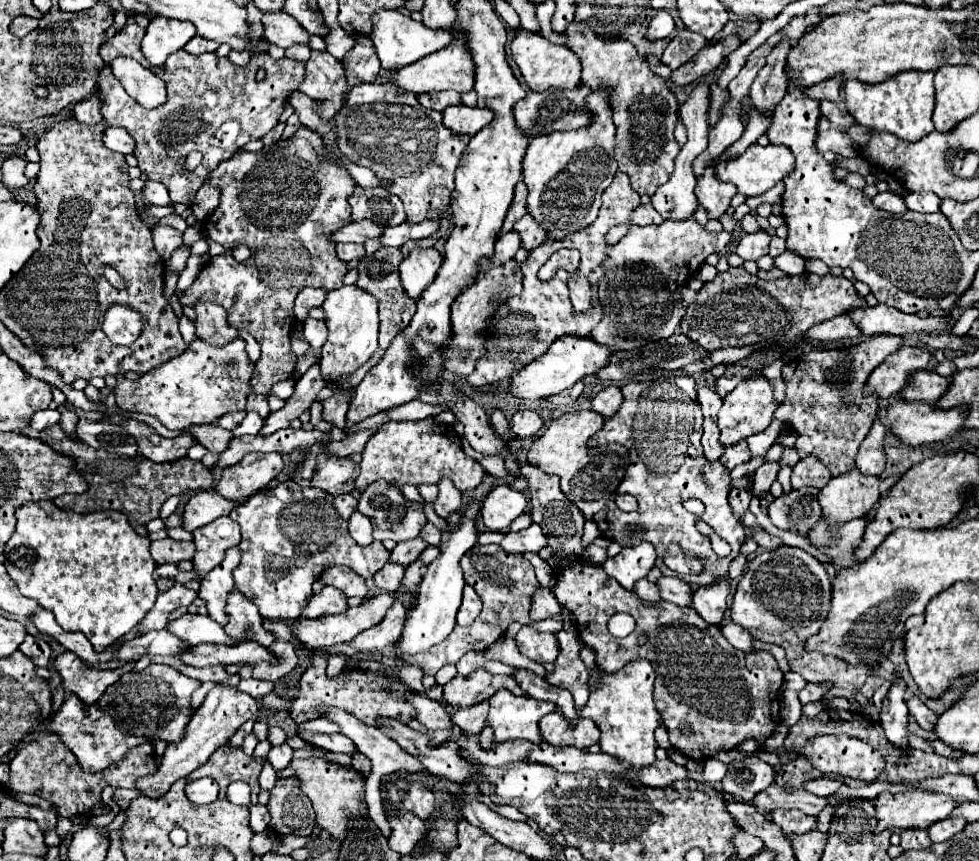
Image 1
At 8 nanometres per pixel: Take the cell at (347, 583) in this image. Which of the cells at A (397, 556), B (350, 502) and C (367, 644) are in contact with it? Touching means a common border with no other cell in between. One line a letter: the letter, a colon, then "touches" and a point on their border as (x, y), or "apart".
A: apart
B: touches (345, 566)
C: apart

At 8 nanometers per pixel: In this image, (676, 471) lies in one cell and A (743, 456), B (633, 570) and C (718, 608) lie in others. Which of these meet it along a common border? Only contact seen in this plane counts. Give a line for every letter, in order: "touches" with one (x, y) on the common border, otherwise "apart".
A: touches (723, 465)
B: touches (642, 542)
C: touches (712, 583)

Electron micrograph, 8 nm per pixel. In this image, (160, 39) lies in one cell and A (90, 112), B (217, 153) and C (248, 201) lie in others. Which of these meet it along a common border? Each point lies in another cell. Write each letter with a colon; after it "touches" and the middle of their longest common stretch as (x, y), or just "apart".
A: apart
B: touches (141, 49)
C: apart

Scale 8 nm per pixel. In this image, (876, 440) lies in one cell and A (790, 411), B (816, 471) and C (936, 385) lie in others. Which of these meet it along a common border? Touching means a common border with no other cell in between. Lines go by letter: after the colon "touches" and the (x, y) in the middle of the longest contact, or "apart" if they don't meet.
A: touches (861, 442)
B: apart
C: apart

